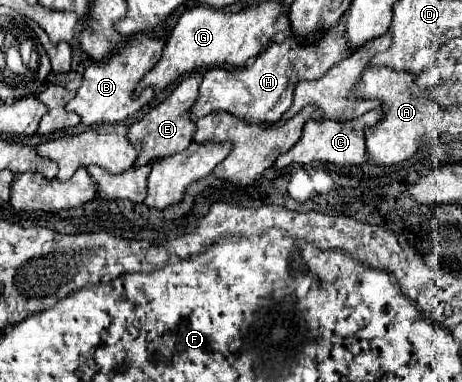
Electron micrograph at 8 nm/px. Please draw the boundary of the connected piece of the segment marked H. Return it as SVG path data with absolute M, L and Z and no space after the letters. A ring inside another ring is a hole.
M338 22L334 28L330 28L330 32L326 32L316 44L300 46L294 38L286 38L280 44L272 44L264 54L256 56L252 68L220 68L206 72L200 84L198 100L190 108L190 120L196 122L204 114L212 112L228 112L248 124L274 122L292 106L292 94L298 80L316 80L330 66L348 58L350 54L352 52L348 52L344 42L344 22Z

